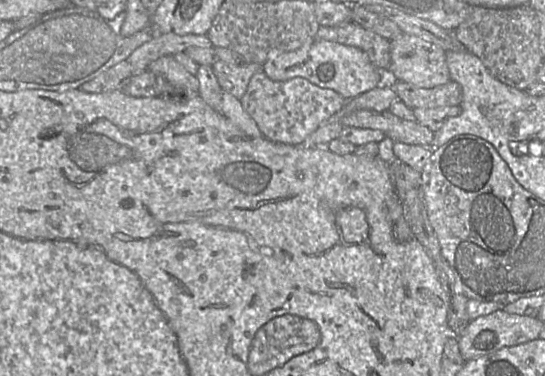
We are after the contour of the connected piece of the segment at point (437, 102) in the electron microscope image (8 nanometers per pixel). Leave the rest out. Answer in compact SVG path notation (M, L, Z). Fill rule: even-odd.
M393 81L391 86L409 108L436 108L460 105L463 97L462 87L456 81L434 88L421 88L404 81Z

